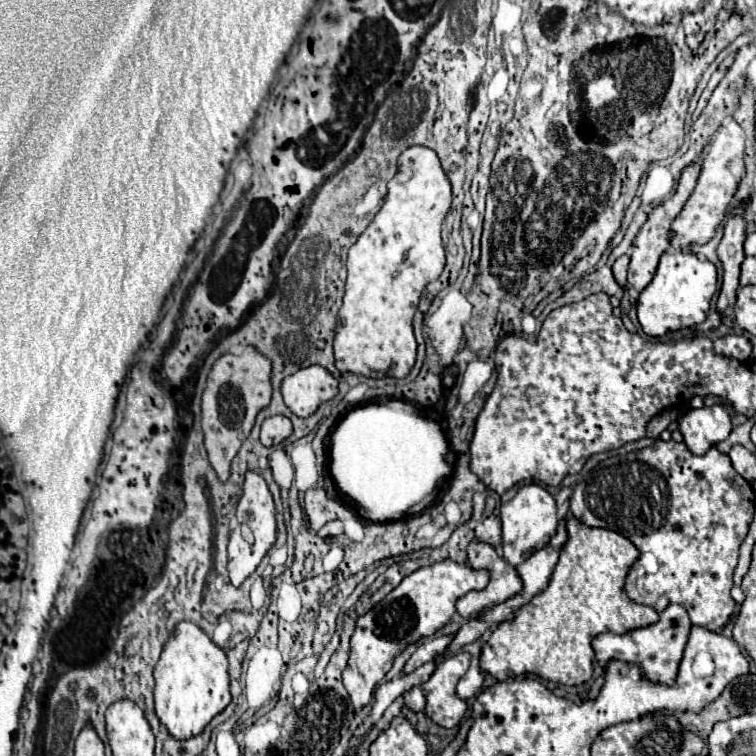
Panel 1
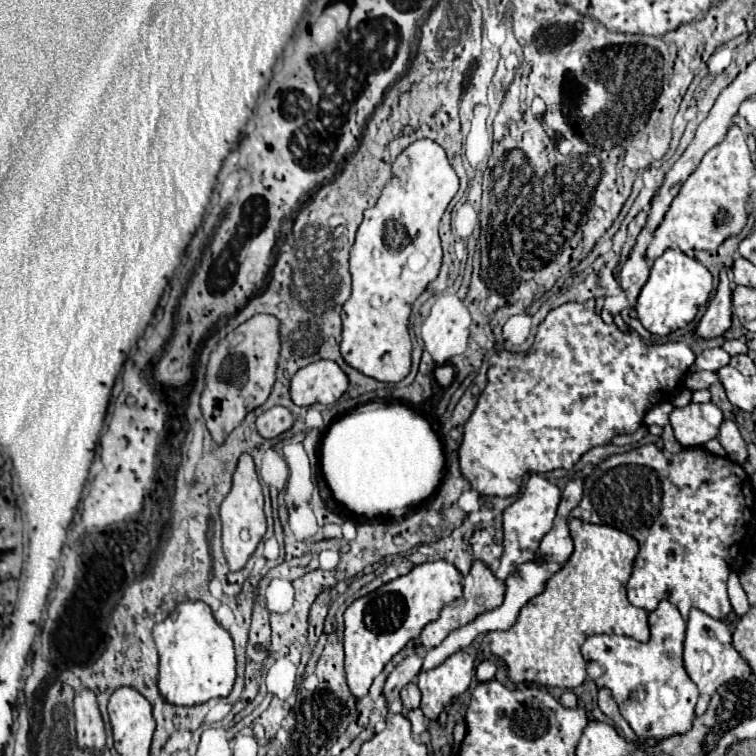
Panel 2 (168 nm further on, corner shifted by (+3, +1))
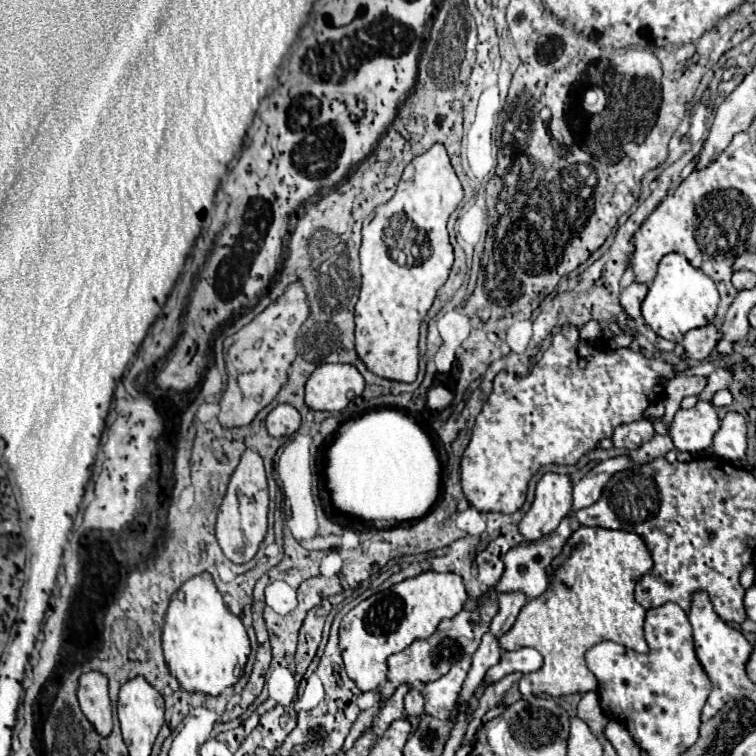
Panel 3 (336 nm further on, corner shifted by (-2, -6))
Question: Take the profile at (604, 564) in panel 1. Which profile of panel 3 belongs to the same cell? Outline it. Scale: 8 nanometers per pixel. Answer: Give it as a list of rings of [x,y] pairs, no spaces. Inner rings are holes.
[[[580,527],[566,539],[560,555],[546,567],[548,589],[544,595],[528,601],[520,609],[512,629],[500,637],[504,649],[534,647],[544,657],[540,671],[524,674],[518,682],[524,698],[531,694],[560,697],[596,691],[598,683],[586,667],[584,653],[598,641],[622,643],[638,653],[648,651],[642,631],[646,611],[636,603],[634,587],[636,577],[646,575],[652,565],[654,561],[644,541],[630,531]]]

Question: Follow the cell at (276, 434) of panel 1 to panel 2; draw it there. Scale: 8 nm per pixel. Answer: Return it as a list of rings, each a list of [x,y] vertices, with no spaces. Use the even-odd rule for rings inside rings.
[[[275,406],[275,408],[269,408],[267,412],[263,412],[259,418],[257,418],[257,432],[259,436],[271,440],[271,438],[277,438],[279,434],[287,432],[289,428],[293,426],[293,416],[287,408],[283,406]]]

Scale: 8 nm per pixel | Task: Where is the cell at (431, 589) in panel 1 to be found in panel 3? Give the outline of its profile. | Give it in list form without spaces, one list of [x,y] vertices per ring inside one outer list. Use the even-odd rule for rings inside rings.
[[[436,571],[404,579],[402,583],[364,599],[348,611],[340,623],[340,651],[348,677],[360,691],[378,689],[386,679],[386,659],[392,653],[404,651],[418,639],[428,639],[442,619],[456,617],[462,611],[466,599],[468,595],[460,575]]]

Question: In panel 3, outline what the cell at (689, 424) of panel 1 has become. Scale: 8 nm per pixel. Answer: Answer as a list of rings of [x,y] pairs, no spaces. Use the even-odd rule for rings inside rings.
[[[698,401],[692,409],[678,409],[670,425],[670,439],[676,451],[698,453],[712,445],[720,419],[708,401]]]

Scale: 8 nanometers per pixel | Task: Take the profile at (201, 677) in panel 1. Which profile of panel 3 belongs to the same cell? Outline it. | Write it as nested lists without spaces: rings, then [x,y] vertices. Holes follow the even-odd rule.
[[[208,571],[190,577],[172,595],[164,617],[162,647],[172,675],[176,675],[186,691],[220,695],[244,673],[246,657],[250,655],[246,629],[242,619],[230,613],[224,605],[224,599]]]

